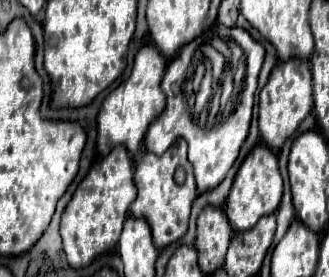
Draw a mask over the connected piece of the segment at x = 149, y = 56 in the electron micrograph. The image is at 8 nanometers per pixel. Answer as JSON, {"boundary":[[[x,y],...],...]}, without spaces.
{"boundary":[[[146,44],[138,50],[132,66],[132,74],[128,80],[124,80],[118,88],[112,90],[102,102],[100,114],[98,114],[98,152],[106,156],[114,146],[124,144],[132,154],[138,152],[140,142],[146,134],[146,126],[164,110],[166,96],[162,94],[160,82],[166,68],[166,60],[160,54],[160,50],[152,44]]]}

